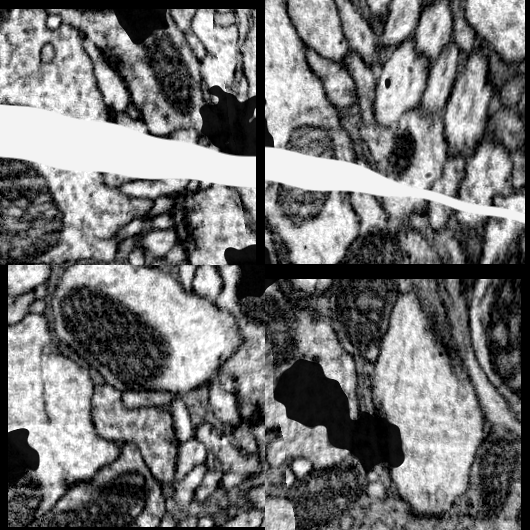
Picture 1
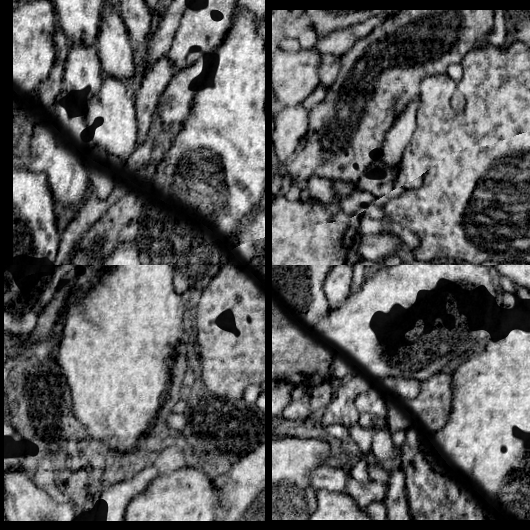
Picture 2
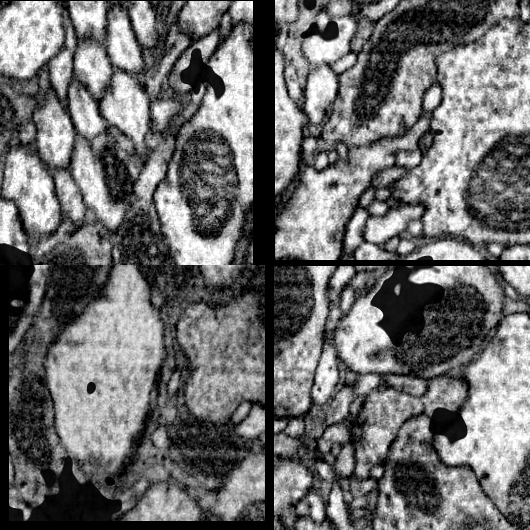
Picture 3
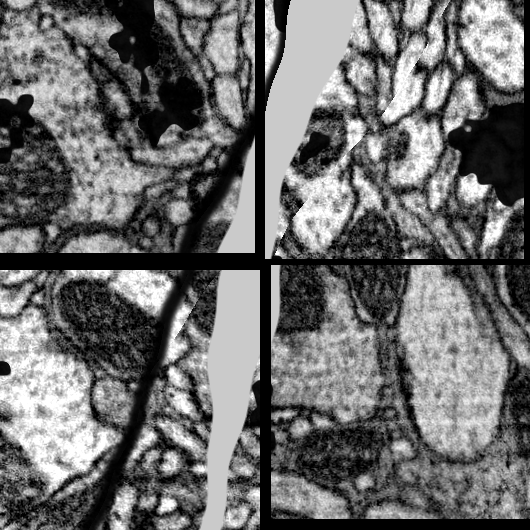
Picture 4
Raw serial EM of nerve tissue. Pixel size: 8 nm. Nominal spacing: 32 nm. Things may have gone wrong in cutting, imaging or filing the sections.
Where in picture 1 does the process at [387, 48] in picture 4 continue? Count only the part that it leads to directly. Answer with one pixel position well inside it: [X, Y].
[359, 36]

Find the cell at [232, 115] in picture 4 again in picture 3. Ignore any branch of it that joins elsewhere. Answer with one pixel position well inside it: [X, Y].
[322, 90]

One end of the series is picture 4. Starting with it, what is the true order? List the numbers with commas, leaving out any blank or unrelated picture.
4, 1, 2, 3

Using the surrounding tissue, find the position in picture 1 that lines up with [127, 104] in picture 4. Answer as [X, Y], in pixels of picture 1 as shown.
[125, 93]

